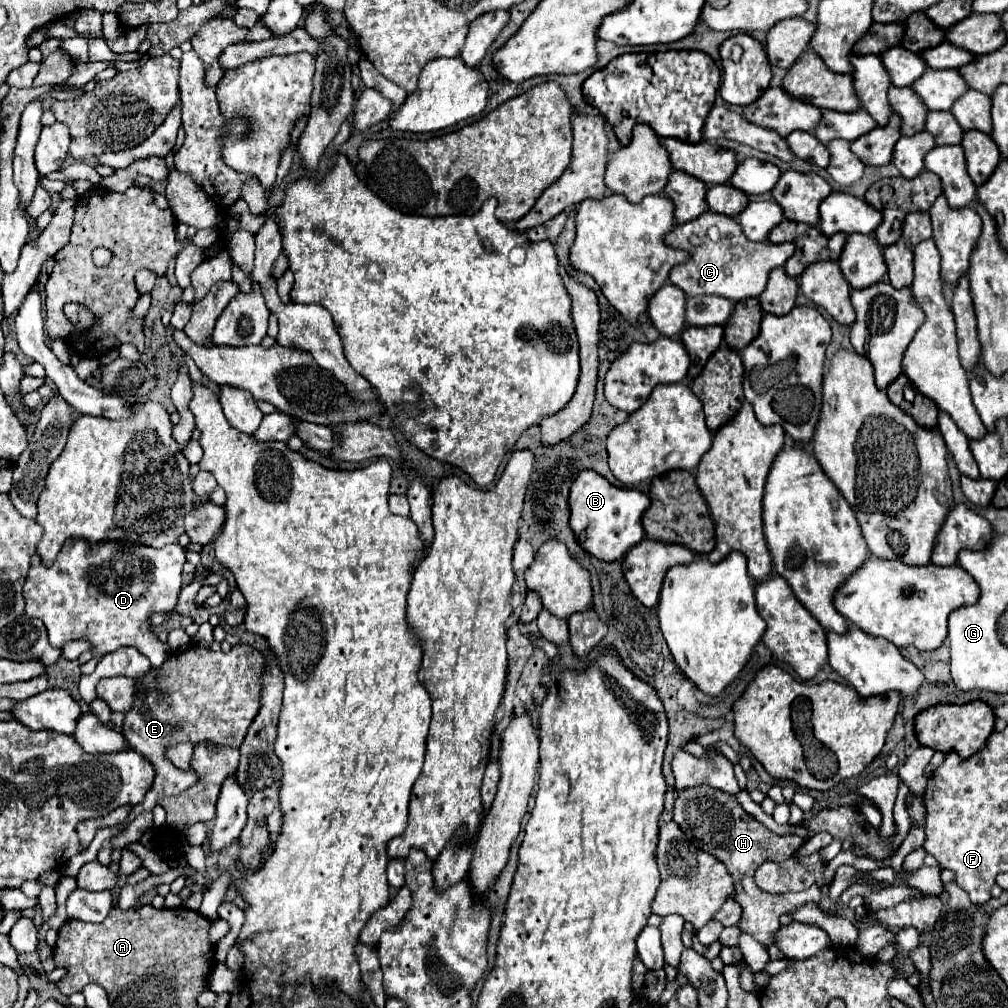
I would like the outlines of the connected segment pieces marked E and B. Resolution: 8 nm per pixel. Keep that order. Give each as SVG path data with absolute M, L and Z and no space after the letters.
M239 643L229 653L213 651L201 645L191 645L187 651L171 653L167 661L159 669L151 669L143 677L137 679L137 693L133 707L125 713L123 721L123 735L129 741L129 745L143 755L157 771L153 787L147 791L143 801L135 807L131 807L127 819L105 831L99 829L99 833L93 837L91 845L69 859L65 873L75 877L79 867L87 861L97 859L99 849L103 843L107 843L117 831L129 827L141 813L153 811L153 807L163 797L179 795L181 791L189 789L191 785L199 783L199 777L195 771L183 771L177 769L167 757L165 751L177 743L190 741L194 745L208 741L217 745L229 745L239 747L243 743L243 737L253 721L253 717L259 711L259 675L263 669L263 659L253 647Z
M581 471L573 481L569 507L575 539L587 553L601 561L619 561L631 547L639 545L639 541L645 539L641 517L649 507L649 497L637 489L615 487L595 471Z

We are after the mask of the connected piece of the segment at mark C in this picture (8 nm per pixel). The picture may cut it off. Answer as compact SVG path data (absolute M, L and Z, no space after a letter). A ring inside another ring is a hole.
M703 213L691 223L677 225L667 235L667 241L671 247L691 253L691 259L677 265L669 275L671 283L683 289L687 297L719 295L731 301L759 297L765 289L769 271L775 267L783 267L785 261L795 253L793 243L777 245L771 241L749 241L743 235L741 225L733 217L725 217L719 213Z

